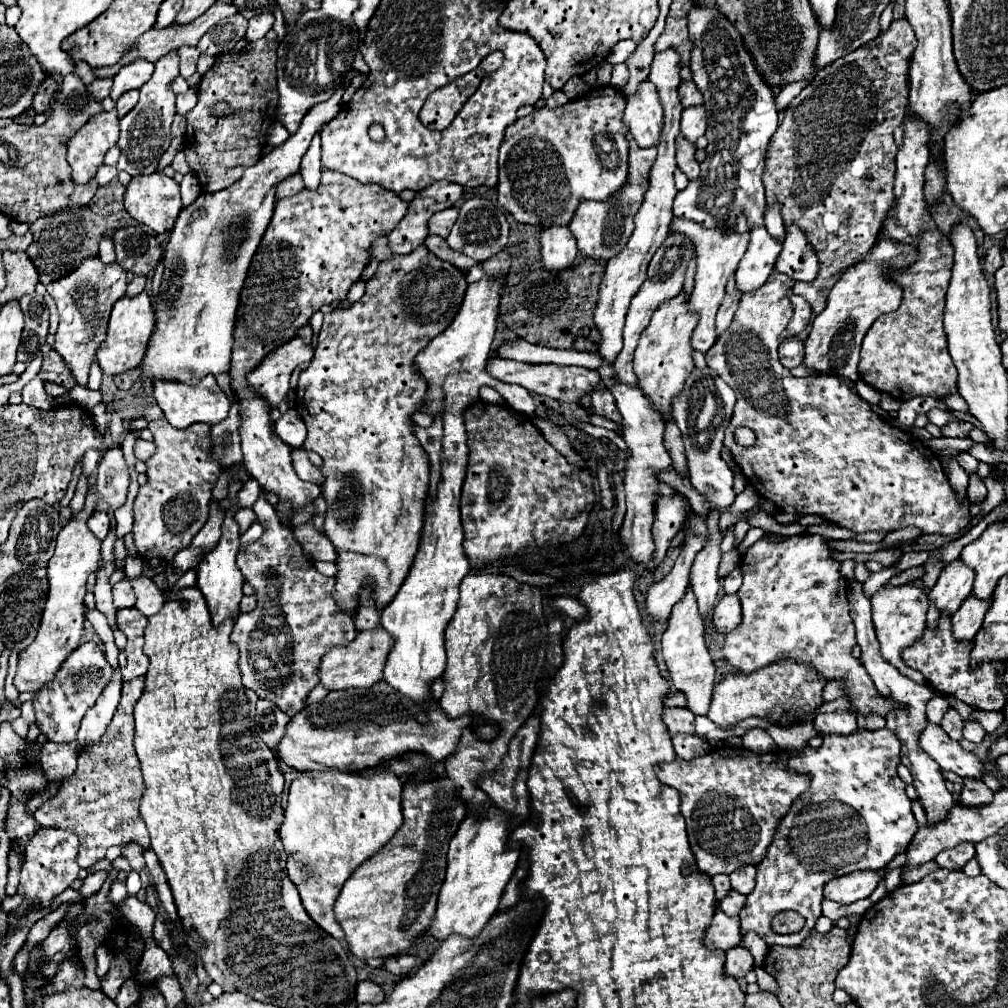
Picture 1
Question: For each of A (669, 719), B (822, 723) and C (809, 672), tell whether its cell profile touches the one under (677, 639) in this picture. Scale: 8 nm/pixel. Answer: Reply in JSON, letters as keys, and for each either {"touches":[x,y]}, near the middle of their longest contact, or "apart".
{"A":{"touches":[690,711]},"B":"apart","C":{"touches":[710,700]}}

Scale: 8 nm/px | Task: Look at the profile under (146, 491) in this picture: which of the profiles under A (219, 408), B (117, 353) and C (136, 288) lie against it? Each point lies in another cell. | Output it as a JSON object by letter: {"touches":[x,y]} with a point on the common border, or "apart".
{"A":{"touches":[188,426]},"B":"apart","C":"apart"}

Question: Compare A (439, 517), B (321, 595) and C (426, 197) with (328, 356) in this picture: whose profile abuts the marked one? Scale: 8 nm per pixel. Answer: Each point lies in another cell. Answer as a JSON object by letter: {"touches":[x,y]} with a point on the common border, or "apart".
{"A":{"touches":[431,340]},"B":{"touches":[336,602]},"C":{"touches":[407,253]}}

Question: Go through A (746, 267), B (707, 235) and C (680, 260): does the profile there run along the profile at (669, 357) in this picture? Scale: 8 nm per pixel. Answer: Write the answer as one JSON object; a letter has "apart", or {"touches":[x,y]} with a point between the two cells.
{"A":"apart","B":{"touches":[696,324]},"C":{"touches":[644,330]}}

